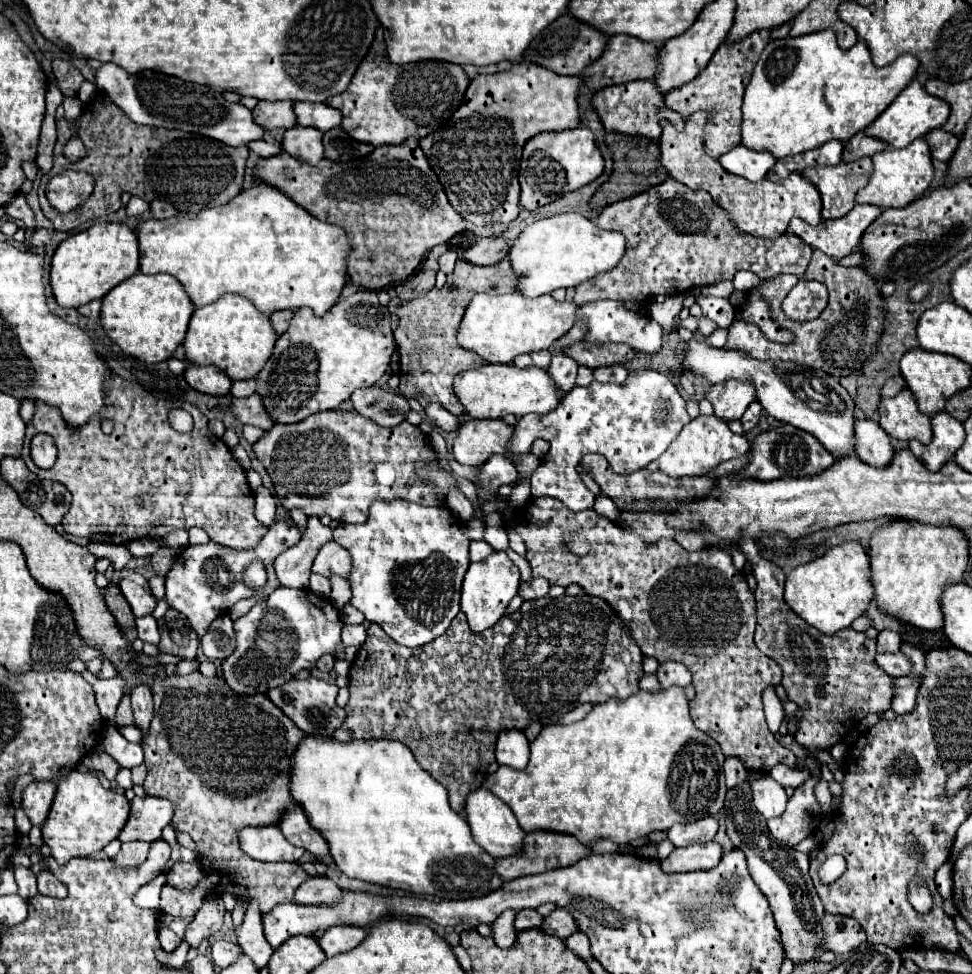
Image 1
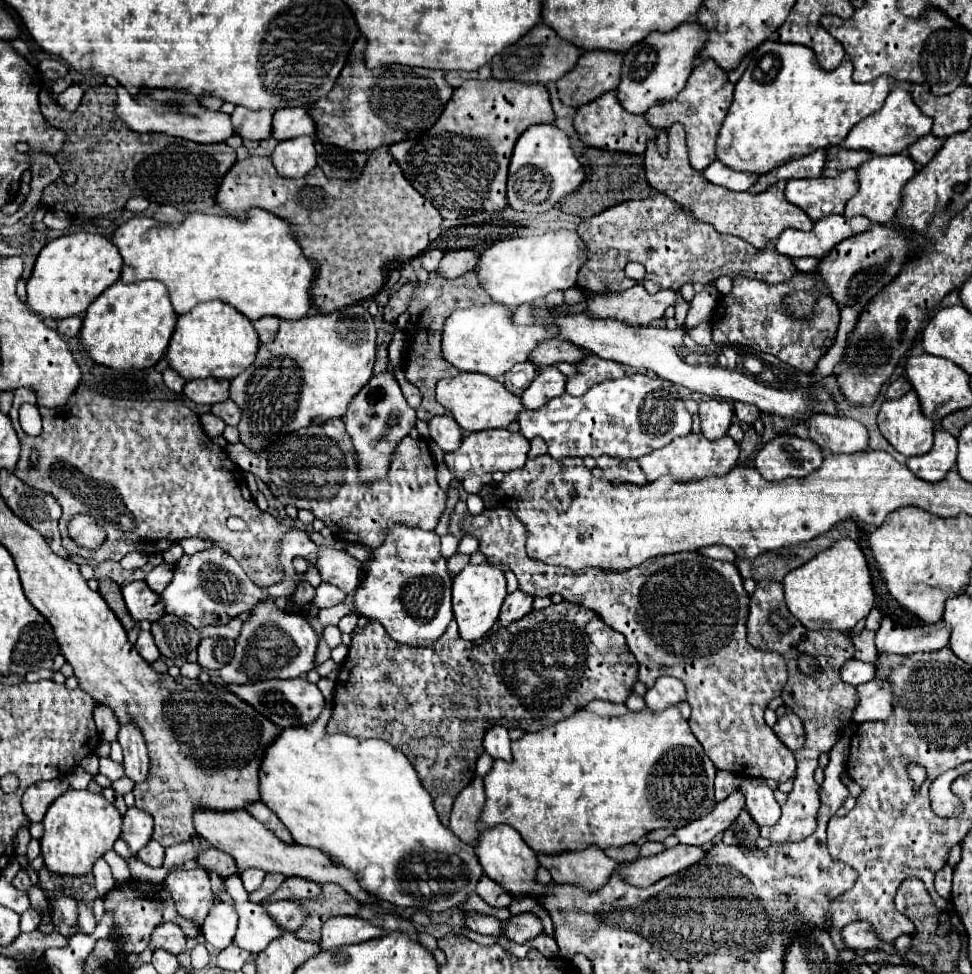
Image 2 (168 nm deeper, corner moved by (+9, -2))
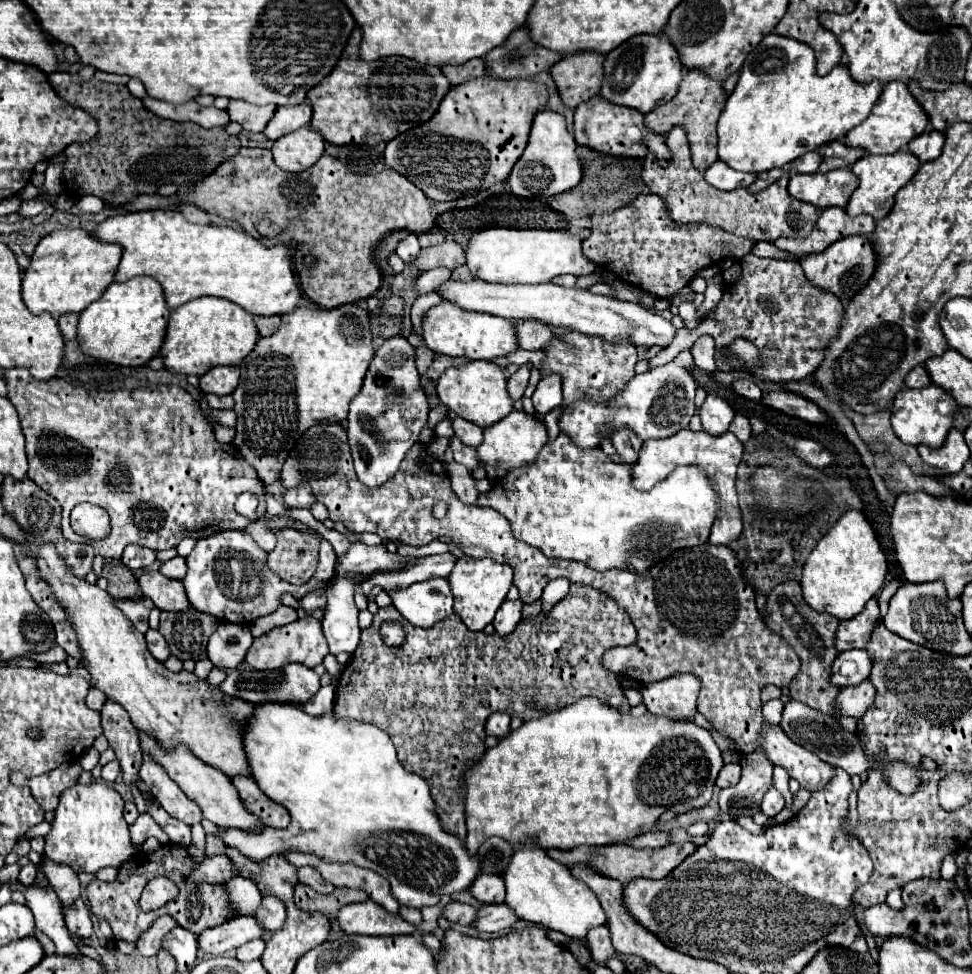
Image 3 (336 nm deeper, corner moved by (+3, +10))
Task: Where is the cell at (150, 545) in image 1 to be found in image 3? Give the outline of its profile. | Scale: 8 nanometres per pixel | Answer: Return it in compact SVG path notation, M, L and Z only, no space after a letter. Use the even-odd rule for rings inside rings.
M128 544L124 554L122 554L122 564L130 570L138 570L138 568L148 568L150 564L154 564L156 560L156 552L146 548L146 546L138 546L138 544Z

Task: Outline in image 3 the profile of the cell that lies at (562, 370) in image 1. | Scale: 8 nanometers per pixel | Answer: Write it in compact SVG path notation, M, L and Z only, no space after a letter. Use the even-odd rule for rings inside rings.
M544 376L532 396L536 414L544 416L562 404L562 382L558 376Z

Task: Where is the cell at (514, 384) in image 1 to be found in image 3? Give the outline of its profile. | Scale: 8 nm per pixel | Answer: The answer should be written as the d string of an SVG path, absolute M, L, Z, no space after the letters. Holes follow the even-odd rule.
M476 360L464 366L446 368L436 384L436 394L450 412L468 422L478 424L480 428L496 424L514 408L506 392L506 374L500 370L500 366L486 360Z

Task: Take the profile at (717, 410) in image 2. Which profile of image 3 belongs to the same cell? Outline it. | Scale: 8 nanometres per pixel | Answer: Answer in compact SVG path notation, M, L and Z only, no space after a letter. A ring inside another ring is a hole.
M708 394L706 402L698 410L698 416L702 420L704 432L708 432L710 436L720 436L720 434L728 432L728 426L734 418L734 410L720 396Z

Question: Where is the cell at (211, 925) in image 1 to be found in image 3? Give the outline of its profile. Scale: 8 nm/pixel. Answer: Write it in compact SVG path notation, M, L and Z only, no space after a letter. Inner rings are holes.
M162 916L158 918L136 942L136 948L142 956L156 956L158 950L160 950L160 942L162 938L166 936L166 932L170 932L172 928L176 926L174 918L168 918L168 916Z

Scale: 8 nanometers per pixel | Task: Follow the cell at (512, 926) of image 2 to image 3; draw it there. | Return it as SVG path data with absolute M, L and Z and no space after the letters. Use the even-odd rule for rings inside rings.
M486 904L478 908L472 926L478 928L480 932L496 934L504 928L512 928L516 922L518 922L518 916L506 904Z

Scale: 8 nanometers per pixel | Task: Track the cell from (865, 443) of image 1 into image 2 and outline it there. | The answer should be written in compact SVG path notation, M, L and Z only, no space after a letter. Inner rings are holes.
M816 414L812 422L806 422L810 438L832 454L856 454L868 448L868 430L864 424L844 416Z

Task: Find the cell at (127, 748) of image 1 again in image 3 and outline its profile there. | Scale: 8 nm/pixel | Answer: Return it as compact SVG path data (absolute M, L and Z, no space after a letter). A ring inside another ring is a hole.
M114 760L114 762L110 762L110 764L106 764L106 766L102 768L102 780L108 782L108 784L112 784L112 782L118 778L118 772L120 772L120 766L118 766L118 762Z

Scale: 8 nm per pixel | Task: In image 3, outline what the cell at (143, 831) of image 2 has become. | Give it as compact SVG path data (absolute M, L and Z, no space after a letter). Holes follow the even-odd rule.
M144 812L144 814L140 814L140 818L130 826L130 834L132 834L132 844L136 846L136 848L140 848L148 838L156 838L160 844L164 842L168 842L168 838L166 838L166 832L150 818L150 814L148 812Z

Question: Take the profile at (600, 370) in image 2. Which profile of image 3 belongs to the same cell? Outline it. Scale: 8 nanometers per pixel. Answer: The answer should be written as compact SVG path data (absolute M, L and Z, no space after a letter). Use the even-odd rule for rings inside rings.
M550 326L554 338L548 342L544 352L544 362L540 376L558 374L562 378L564 404L576 402L580 398L590 402L608 402L612 400L634 376L634 364L638 360L636 346L630 342L608 342L598 336L588 336L576 330L562 330Z

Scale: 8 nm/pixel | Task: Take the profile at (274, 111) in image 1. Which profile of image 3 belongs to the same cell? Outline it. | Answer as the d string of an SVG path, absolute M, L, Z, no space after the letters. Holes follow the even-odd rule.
M230 100L226 108L226 112L230 114L230 122L238 122L248 132L262 132L264 126L270 122L274 110L276 110L274 104L254 106L240 100Z

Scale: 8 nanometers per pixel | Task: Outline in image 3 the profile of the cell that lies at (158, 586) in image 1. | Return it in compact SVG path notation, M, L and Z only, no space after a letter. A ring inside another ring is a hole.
M176 556L176 558L168 560L168 562L164 562L164 564L160 566L160 572L162 572L166 578L178 578L178 580L182 580L182 578L186 576L186 572L188 572L186 558Z

